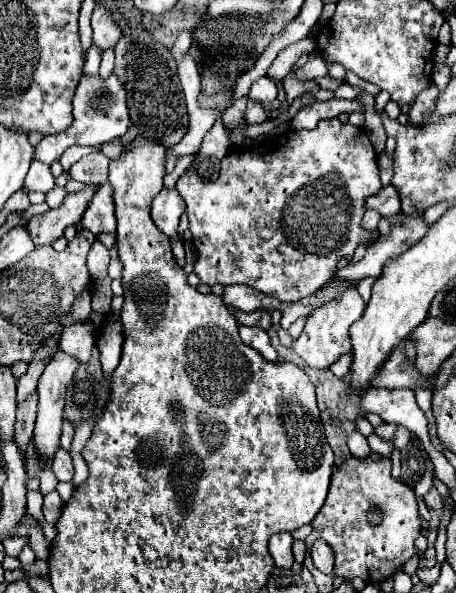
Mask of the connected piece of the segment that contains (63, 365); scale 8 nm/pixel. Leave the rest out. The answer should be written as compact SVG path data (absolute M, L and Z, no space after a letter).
M57 351L57 355L51 357L51 361L47 363L37 391L39 391L39 411L37 411L37 421L35 421L35 443L39 449L39 455L43 455L43 459L51 459L53 453L59 449L59 435L61 435L61 419L63 419L63 407L65 407L65 387L71 381L73 373L79 367L79 359L73 355L67 355L65 351Z

